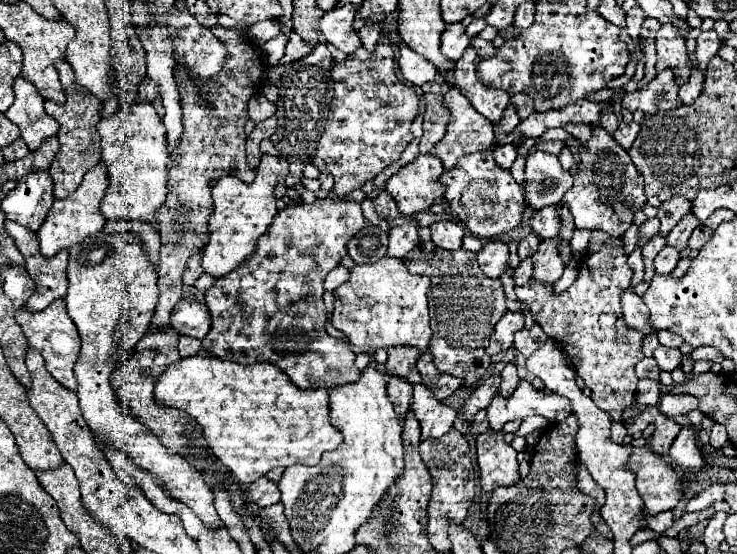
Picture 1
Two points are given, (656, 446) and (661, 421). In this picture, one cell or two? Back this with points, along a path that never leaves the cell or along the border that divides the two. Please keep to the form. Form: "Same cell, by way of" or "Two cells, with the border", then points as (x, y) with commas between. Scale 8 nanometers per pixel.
Same cell, by way of (659, 434)

